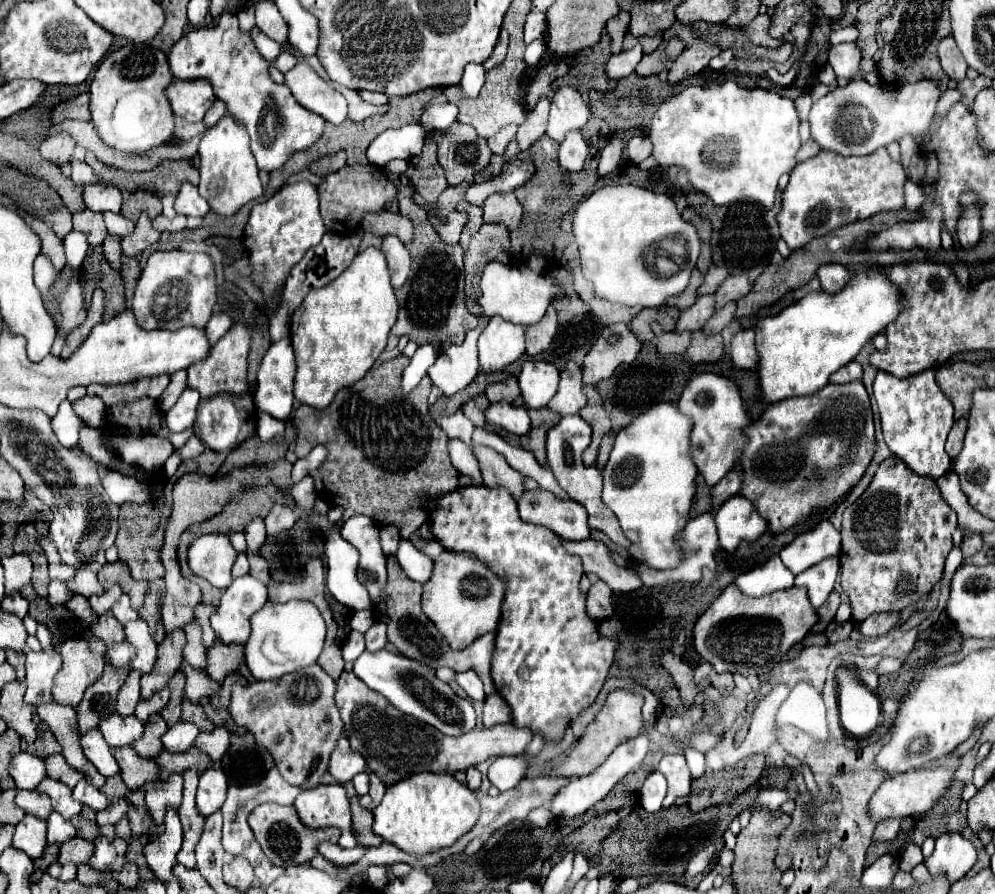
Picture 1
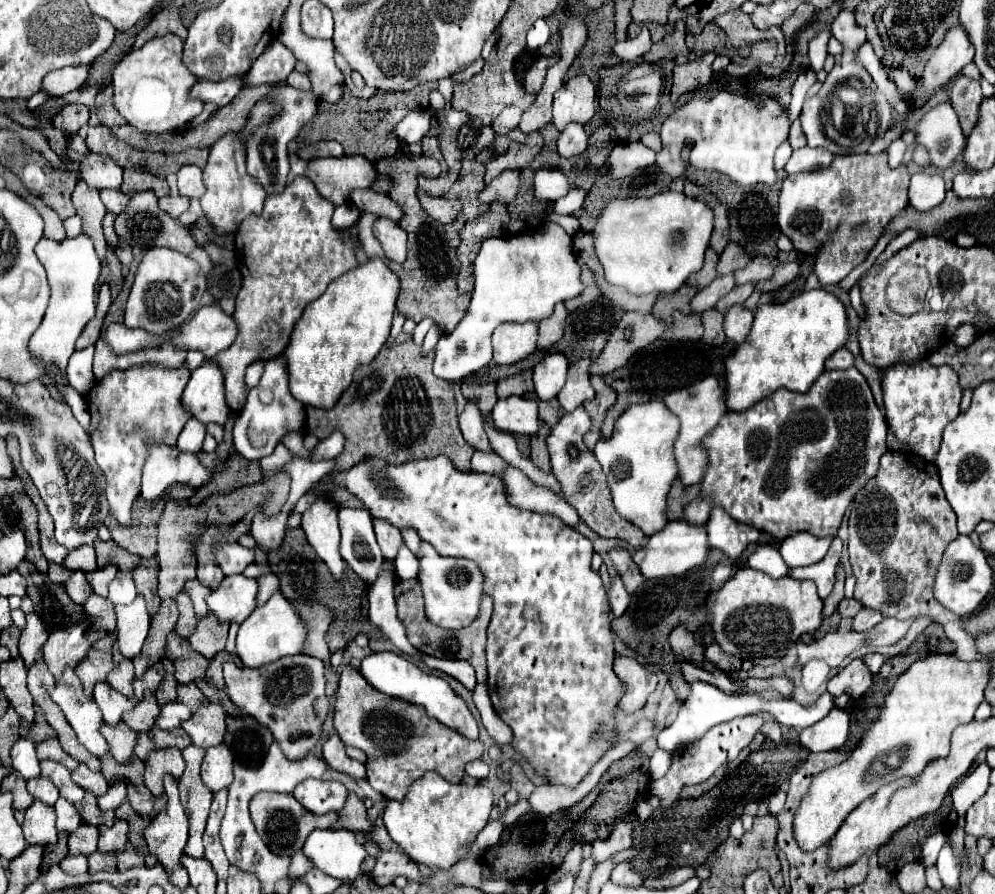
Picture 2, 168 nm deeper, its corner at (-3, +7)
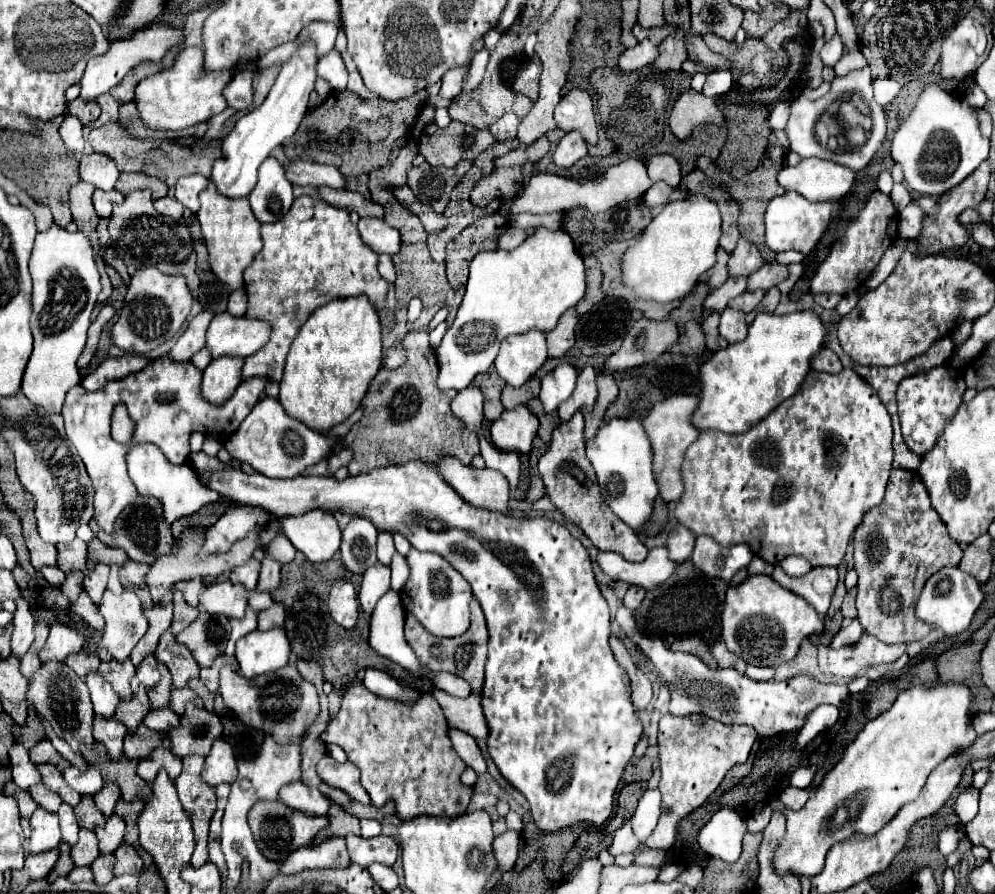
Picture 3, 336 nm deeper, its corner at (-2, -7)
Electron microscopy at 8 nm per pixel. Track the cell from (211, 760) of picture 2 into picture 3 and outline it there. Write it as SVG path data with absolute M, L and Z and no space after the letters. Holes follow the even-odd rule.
M215 740L209 756L205 758L203 766L203 780L211 786L219 786L223 782L233 782L237 776L237 760L233 754L233 748L225 740Z

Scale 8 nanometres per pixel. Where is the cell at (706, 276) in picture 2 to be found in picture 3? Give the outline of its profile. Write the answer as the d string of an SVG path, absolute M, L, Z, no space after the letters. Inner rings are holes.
M719 248L717 250L717 264L711 268L711 272L705 272L701 276L701 280L707 282L711 288L719 288L729 278L729 274L727 274L727 260L729 260L729 254L723 248Z

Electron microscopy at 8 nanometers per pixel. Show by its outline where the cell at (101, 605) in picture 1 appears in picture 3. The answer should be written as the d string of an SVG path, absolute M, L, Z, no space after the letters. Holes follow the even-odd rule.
M99 562L95 564L93 570L85 572L85 580L83 580L83 586L85 586L85 592L91 596L91 600L95 604L99 604L105 588L107 588L107 578L109 578L109 566Z

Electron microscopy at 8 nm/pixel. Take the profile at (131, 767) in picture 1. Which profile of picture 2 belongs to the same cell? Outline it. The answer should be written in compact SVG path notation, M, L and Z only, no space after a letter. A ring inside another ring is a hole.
M120 722L118 726L106 726L104 724L100 728L100 732L106 738L106 742L110 744L112 756L120 764L130 764L134 760L134 746L136 746L138 736L124 722Z

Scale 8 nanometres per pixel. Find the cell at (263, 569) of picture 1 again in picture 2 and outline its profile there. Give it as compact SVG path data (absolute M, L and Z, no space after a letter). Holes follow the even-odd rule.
M276 592L264 606L256 606L256 610L240 624L236 638L236 654L240 656L244 666L260 668L284 656L300 654L306 642L306 634L308 634L308 626L294 610L292 602L288 602L282 592Z

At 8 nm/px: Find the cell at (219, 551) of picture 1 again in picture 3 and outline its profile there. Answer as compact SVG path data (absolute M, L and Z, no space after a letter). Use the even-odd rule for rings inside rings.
M249 558L245 564L241 564L239 568L235 568L231 572L231 582L243 584L247 590L255 590L257 578L259 578L259 570L261 570L261 562L255 560L255 558Z

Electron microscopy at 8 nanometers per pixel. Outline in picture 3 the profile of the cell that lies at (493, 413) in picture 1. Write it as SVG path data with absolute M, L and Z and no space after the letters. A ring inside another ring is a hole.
M527 406L505 410L491 426L491 440L499 450L527 454L537 434L539 420Z

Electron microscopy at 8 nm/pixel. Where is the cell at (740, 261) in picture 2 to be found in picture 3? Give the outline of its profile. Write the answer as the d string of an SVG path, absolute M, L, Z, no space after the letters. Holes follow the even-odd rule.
M739 238L737 248L731 252L729 258L729 274L731 276L749 276L755 270L759 270L765 264L763 254L755 244L749 244L749 240Z

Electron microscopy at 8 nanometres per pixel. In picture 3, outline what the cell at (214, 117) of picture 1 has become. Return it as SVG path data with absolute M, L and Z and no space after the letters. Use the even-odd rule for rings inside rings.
M333 48L333 52L327 52L323 60L317 64L317 74L325 78L335 90L345 90L347 88L347 68L341 60L341 54Z

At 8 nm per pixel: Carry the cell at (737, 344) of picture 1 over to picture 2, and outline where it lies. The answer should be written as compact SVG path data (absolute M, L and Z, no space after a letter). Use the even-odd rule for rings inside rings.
M740 304L732 306L728 310L728 314L724 316L724 330L726 330L728 340L732 340L734 344L744 342L744 338L748 336L750 328L752 328L752 322L754 322L754 316L750 310L742 308Z

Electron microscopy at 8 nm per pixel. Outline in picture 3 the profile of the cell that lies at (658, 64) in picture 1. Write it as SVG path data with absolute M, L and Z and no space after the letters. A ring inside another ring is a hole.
M683 30L671 32L661 44L659 44L659 58L653 62L659 70L681 70L681 64L687 60L687 48L683 42Z

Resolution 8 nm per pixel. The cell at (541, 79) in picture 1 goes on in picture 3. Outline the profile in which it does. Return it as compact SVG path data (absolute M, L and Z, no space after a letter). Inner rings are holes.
M531 56L529 62L517 72L513 90L517 90L519 94L525 94L527 98L531 98L535 102L537 92L539 92L539 74L541 74L541 62L537 56Z

